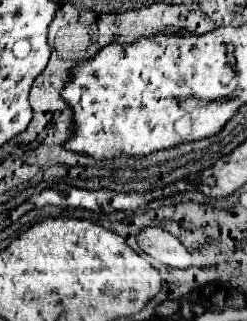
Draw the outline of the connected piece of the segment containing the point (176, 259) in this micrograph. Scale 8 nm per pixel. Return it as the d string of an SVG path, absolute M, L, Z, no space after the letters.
M148 227L138 233L136 241L146 255L172 269L190 269L194 265L190 251L172 233L164 229Z

